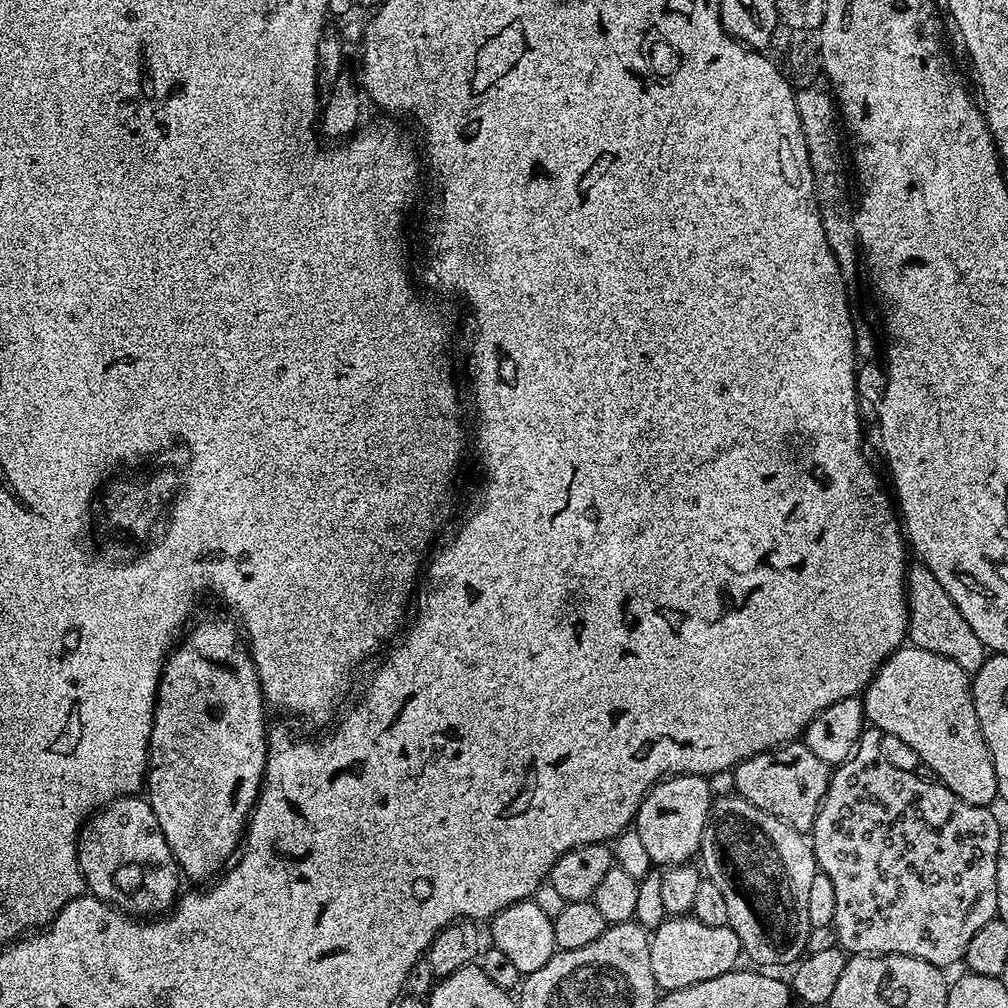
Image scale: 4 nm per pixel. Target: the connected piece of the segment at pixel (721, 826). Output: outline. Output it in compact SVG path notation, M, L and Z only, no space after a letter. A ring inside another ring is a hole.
M739 794L721 796L713 799L709 810L698 860L703 875L721 890L729 914L728 927L734 930L734 934L738 934L743 955L747 959L749 956L756 963L753 965L792 966L808 952L808 935L813 929L809 913L810 881L818 869L816 856L812 853L812 845L805 833L792 829L787 822L752 805Z

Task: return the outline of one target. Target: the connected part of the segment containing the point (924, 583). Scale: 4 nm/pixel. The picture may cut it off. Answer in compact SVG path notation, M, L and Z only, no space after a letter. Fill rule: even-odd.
M923 562L914 564L906 572L908 594L906 636L911 647L925 648L934 654L950 658L954 662L958 662L958 666L962 666L964 672L975 674L984 665L986 659L984 644L978 638L978 634L974 634L974 630L970 630L966 618L962 618L958 606L954 606L950 594L946 594L946 590L942 590L942 582L938 582L938 578L934 578L934 574L930 574L930 570Z

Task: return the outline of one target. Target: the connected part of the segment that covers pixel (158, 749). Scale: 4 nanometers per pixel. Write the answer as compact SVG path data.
M231 619L228 620L204 620L201 624L196 625L193 623L187 629L183 639L168 653L168 659L164 662L164 669L160 672L160 681L156 691L156 705L152 715L152 729L148 739L147 802L154 810L154 818L158 818L158 826L162 826L162 838L166 838L166 846L170 846L172 857L176 859L176 867L187 879L189 876L192 880L200 880L196 882L211 881L217 874L223 873L229 861L237 855L248 827L248 818L251 816L252 810L256 806L256 800L260 796L264 782L264 766L268 761L268 728L266 723L264 724L266 705L260 689L260 679L256 673L256 664L252 661L249 649L246 647L237 625Z

